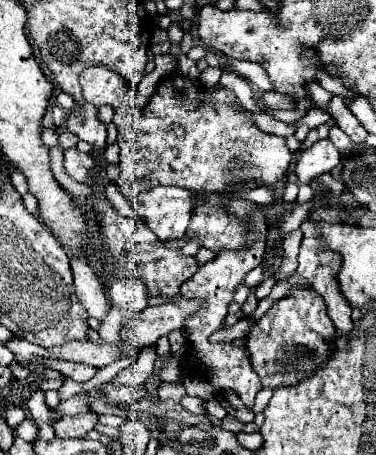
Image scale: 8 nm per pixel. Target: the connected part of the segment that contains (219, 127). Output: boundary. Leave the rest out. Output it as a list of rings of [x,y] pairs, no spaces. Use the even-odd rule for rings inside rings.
[[[85,68],[79,76],[79,82],[87,102],[111,104],[115,110],[113,122],[119,126],[117,144],[121,148],[121,174],[115,184],[121,194],[129,196],[133,204],[139,204],[137,194],[141,190],[155,188],[159,184],[181,186],[191,192],[209,194],[209,202],[195,206],[195,214],[187,228],[187,238],[197,238],[201,246],[213,252],[223,248],[241,250],[251,244],[253,238],[247,236],[249,226],[243,220],[219,214],[223,202],[215,196],[215,192],[225,188],[231,190],[241,184],[243,188],[257,188],[279,182],[289,170],[293,158],[285,146],[285,138],[259,130],[251,118],[233,110],[233,92],[219,90],[215,94],[205,94],[199,90],[195,80],[189,80],[179,72],[171,72],[161,78],[153,98],[145,108],[127,108],[129,98],[133,98],[135,92],[119,74],[109,68]],[[223,142],[227,142],[227,148]]]

